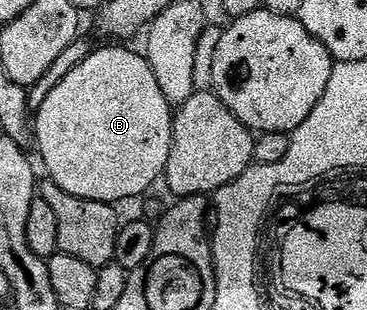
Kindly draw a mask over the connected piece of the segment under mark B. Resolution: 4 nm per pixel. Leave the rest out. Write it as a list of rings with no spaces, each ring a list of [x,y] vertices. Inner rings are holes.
[[[107,45],[111,47],[103,47],[92,50],[89,57],[85,57],[85,61],[81,61],[81,65],[77,65],[77,69],[73,69],[73,73],[69,73],[69,77],[65,77],[65,81],[61,81],[61,85],[57,85],[57,89],[53,89],[53,93],[49,93],[49,97],[45,97],[45,105],[41,105],[41,109],[34,112],[33,115],[33,143],[39,146],[39,155],[43,158],[43,163],[47,166],[50,182],[55,183],[65,193],[69,193],[78,199],[88,199],[94,203],[109,203],[119,205],[122,199],[135,199],[138,195],[143,195],[155,182],[164,178],[167,170],[167,162],[169,161],[169,153],[171,152],[171,129],[173,126],[173,107],[167,103],[164,93],[161,93],[161,86],[157,83],[154,71],[151,68],[150,61],[146,54],[130,51],[127,45]]]

